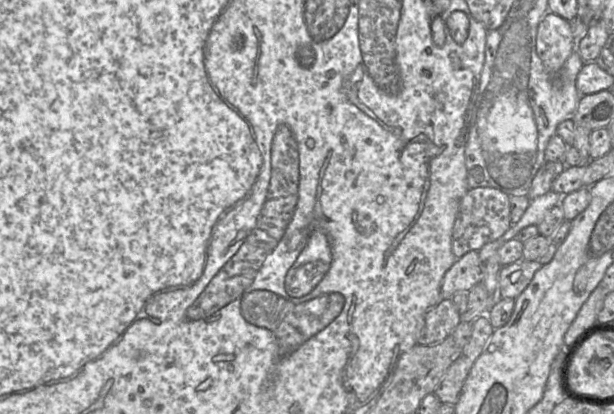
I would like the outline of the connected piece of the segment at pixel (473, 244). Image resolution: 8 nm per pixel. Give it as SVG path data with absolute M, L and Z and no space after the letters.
M495 188L469 189L462 198L452 231L452 252L456 258L469 251L479 251L485 244L500 238L510 227L510 198Z

